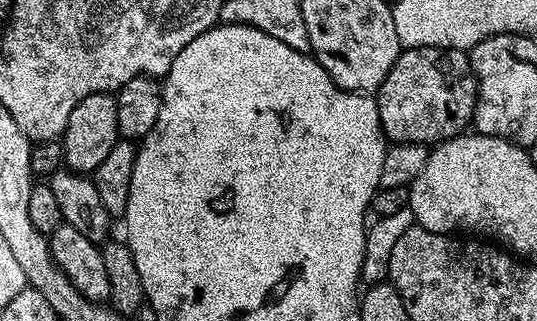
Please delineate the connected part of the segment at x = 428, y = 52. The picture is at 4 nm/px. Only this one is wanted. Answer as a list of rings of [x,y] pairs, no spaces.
[[[428,45],[404,48],[375,97],[383,135],[397,145],[417,143],[428,147],[460,136],[472,124],[478,94],[479,83],[464,50]]]

